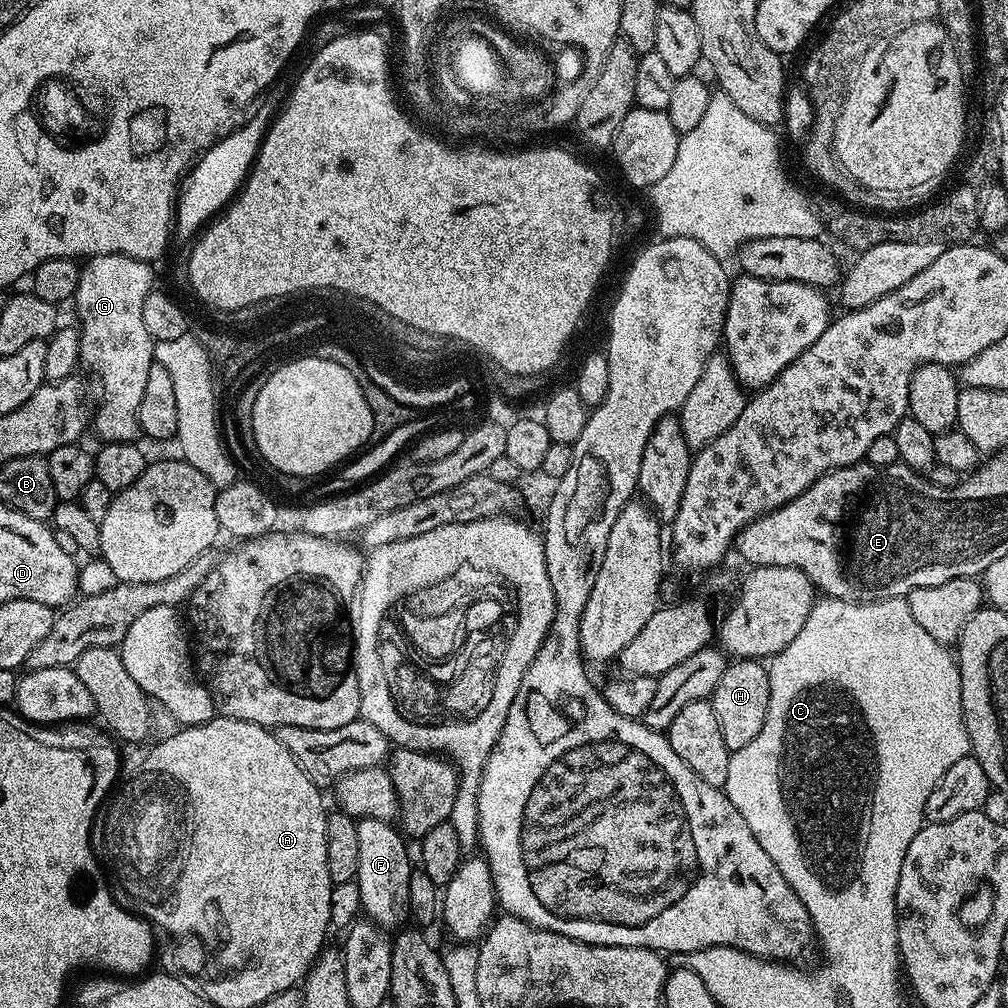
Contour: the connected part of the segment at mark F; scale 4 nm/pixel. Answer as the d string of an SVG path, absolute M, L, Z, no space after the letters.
M360 820L358 823L358 870L355 882L358 894L362 894L360 907L367 919L385 930L392 930L395 924L403 925L403 920L409 919L410 874L414 870L414 860L408 857L401 829L392 827L396 826L386 820Z

